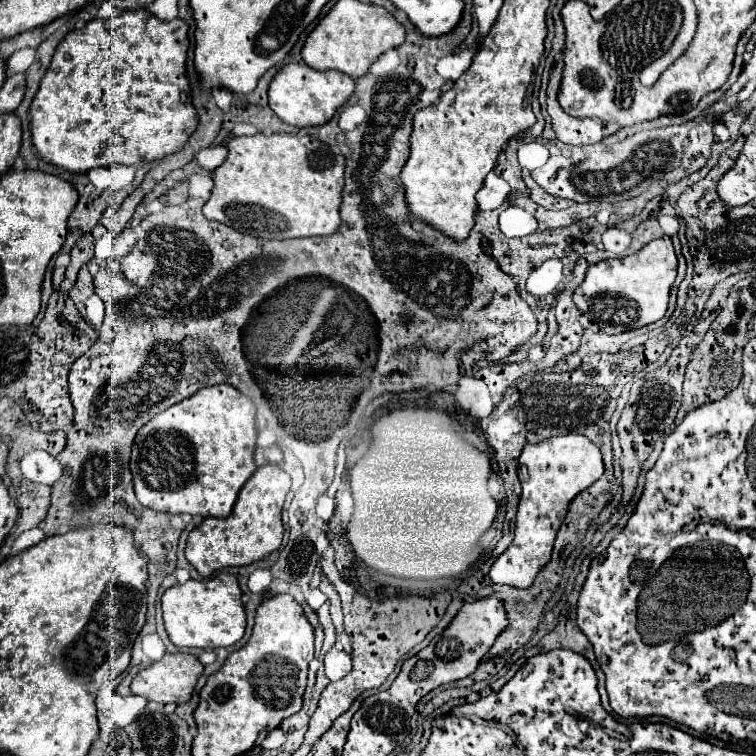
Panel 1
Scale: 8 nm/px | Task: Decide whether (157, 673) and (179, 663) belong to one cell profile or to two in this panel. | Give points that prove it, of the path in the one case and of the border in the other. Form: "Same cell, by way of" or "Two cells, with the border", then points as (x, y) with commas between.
Same cell, by way of (168, 668)

